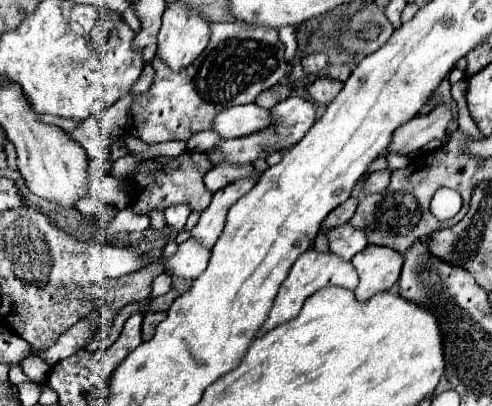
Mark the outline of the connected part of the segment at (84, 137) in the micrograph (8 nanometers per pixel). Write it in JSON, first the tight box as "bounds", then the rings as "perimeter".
{"bounds":[66,117,112,157],"perimeter":[[[90,117],[86,123],[88,123],[88,127],[76,125],[72,131],[66,131],[66,133],[68,133],[68,137],[70,137],[72,141],[80,143],[80,145],[86,149],[88,157],[96,157],[96,155],[100,155],[100,149],[110,147],[112,141],[110,141],[110,139],[104,139],[104,137],[100,135],[98,117]]]}

